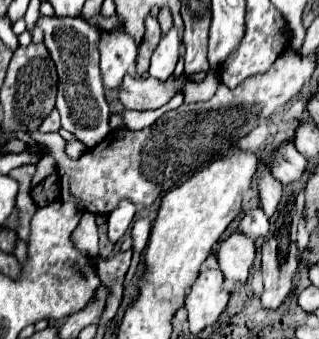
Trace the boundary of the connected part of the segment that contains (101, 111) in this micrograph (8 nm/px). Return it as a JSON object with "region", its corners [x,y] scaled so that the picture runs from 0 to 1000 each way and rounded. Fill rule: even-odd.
{"region":[[[122,47],[116,71],[141,94],[141,136],[185,212],[179,324],[204,383],[229,389],[273,437],[304,431],[342,395],[342,313],[310,212],[310,124],[323,88],[248,47]]]}

